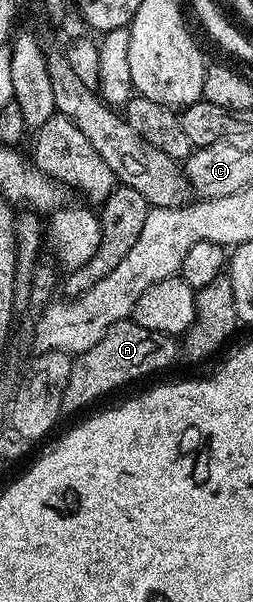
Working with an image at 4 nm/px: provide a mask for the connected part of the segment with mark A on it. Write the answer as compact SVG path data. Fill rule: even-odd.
M132 318L116 322L106 331L104 338L92 346L92 350L77 353L73 357L74 365L64 390L62 407L67 413L74 412L116 391L129 380L138 380L141 376L150 376L153 372L172 367L177 356L180 356L180 344L175 337L156 330L144 330L144 326Z

